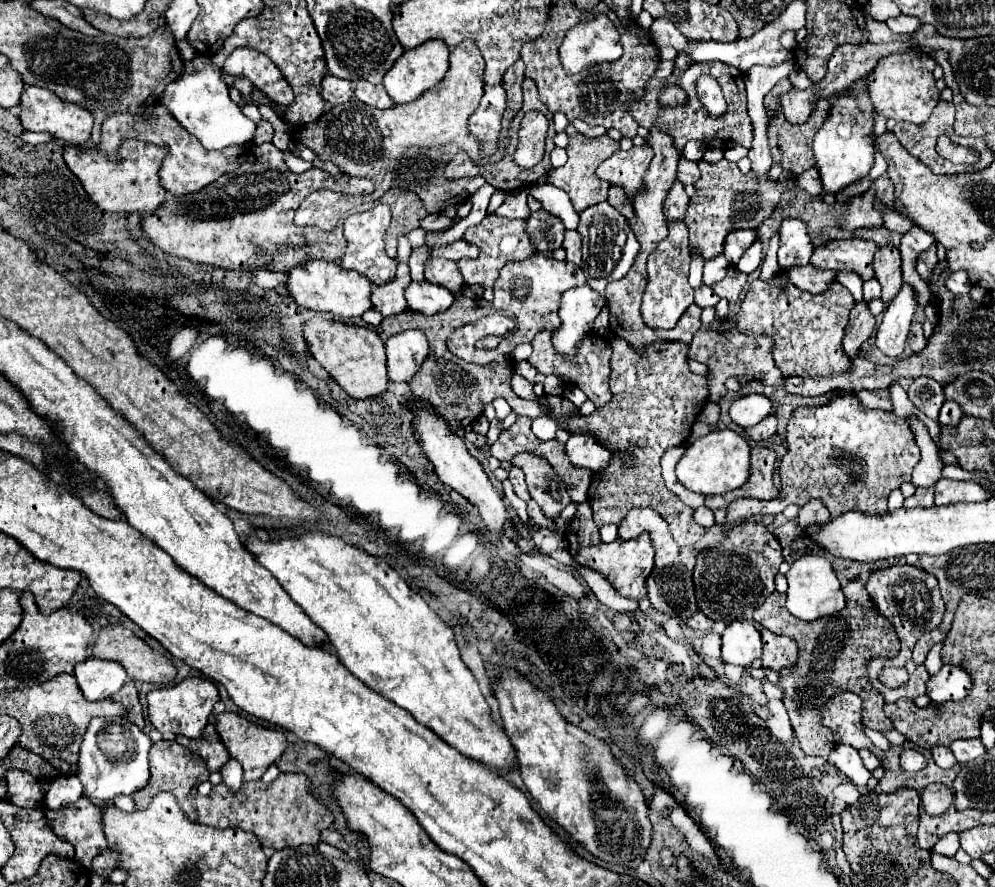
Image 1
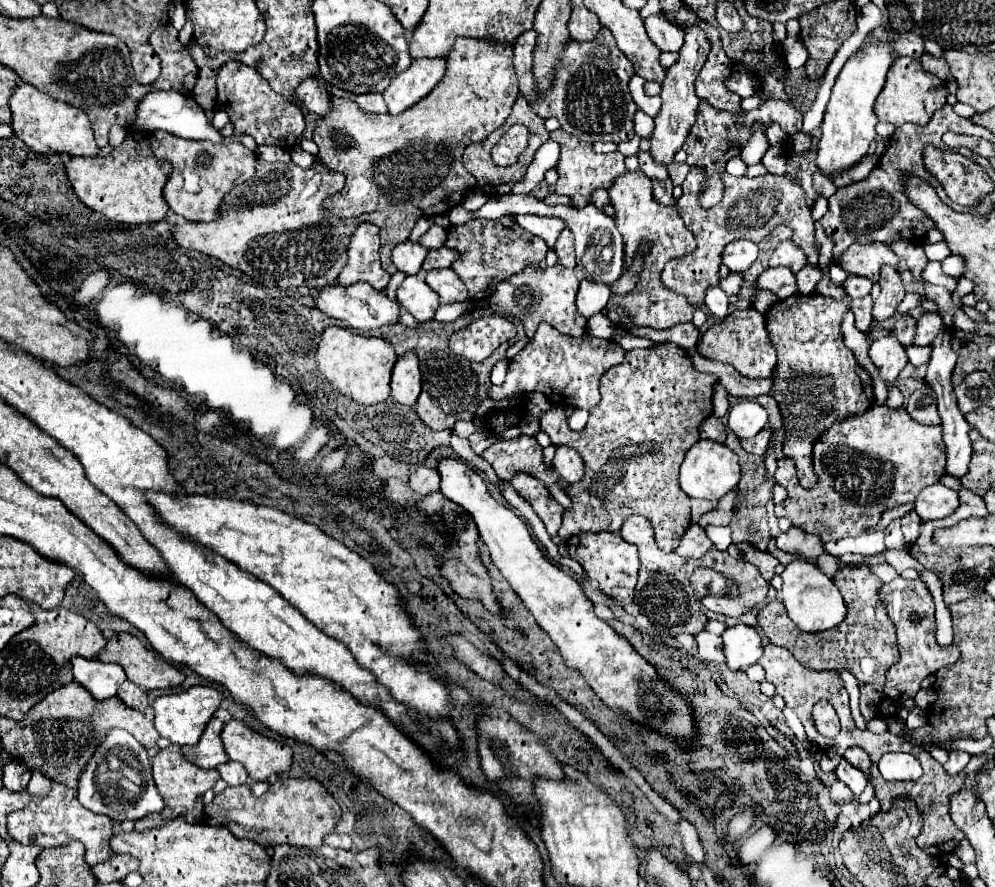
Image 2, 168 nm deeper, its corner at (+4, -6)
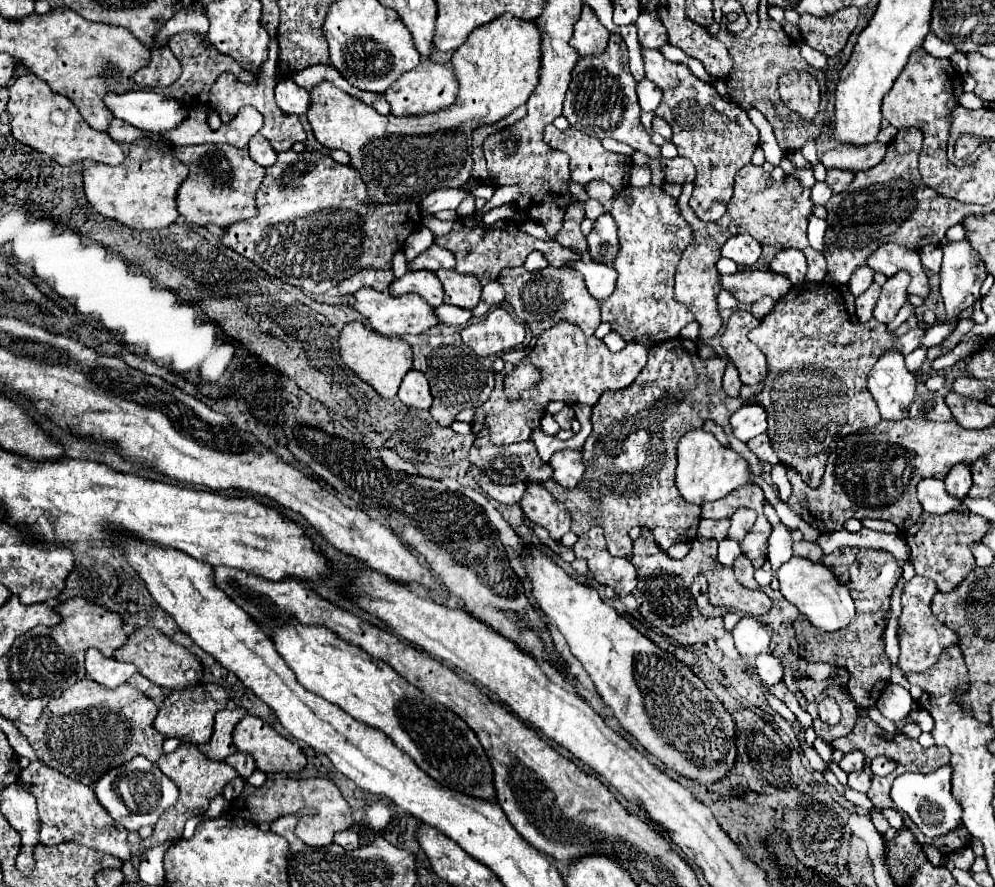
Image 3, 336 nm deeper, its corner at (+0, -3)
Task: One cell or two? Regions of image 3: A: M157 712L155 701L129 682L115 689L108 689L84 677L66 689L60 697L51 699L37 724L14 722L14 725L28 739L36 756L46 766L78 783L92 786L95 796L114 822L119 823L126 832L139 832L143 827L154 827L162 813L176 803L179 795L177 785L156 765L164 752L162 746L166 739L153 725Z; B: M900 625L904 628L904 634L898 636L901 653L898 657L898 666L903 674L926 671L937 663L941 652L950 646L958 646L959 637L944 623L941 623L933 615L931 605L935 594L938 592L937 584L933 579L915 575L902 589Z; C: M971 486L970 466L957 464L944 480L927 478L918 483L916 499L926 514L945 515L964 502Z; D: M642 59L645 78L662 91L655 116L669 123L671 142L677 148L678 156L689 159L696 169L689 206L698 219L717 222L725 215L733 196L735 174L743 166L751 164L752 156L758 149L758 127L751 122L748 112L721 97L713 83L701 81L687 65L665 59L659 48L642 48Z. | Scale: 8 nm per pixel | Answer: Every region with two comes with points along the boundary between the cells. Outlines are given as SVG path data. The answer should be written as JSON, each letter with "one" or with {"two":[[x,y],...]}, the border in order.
{"A":{"two":[[155,763],[145,756],[137,754],[123,765],[107,771],[93,786]]},"B":"one","C":{"two":[[944,480],[944,488],[961,502]]},"D":"one"}

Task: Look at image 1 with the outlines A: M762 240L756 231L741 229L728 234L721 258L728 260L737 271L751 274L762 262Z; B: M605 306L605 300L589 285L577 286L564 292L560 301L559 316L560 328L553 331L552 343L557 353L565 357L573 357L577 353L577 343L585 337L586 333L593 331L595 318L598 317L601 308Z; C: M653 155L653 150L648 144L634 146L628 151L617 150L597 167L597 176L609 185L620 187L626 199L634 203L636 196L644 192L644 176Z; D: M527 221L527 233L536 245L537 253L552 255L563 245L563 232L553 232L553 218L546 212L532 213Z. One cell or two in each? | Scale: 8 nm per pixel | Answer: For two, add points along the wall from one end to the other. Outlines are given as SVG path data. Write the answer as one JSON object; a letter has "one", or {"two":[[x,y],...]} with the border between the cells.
{"A":{"two":[[758,235],[754,242],[733,264]]},"B":"one","C":"one","D":"one"}

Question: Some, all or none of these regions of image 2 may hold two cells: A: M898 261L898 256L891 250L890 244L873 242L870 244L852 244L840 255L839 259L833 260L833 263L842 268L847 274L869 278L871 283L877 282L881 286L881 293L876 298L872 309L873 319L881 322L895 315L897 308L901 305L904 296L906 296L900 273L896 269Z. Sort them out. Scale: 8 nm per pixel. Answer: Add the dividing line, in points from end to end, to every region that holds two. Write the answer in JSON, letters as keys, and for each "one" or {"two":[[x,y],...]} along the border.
{"A":{"two":[[895,267],[890,264],[884,264],[879,269],[878,282]]}}

